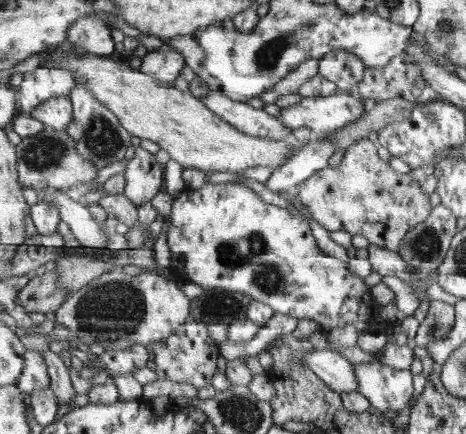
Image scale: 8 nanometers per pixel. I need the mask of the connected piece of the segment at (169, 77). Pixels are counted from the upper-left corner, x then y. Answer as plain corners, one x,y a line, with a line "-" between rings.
168,43
163,44
158,51
150,51
142,58
141,72
152,74
161,85
171,86
182,74
182,68
187,60
180,51

